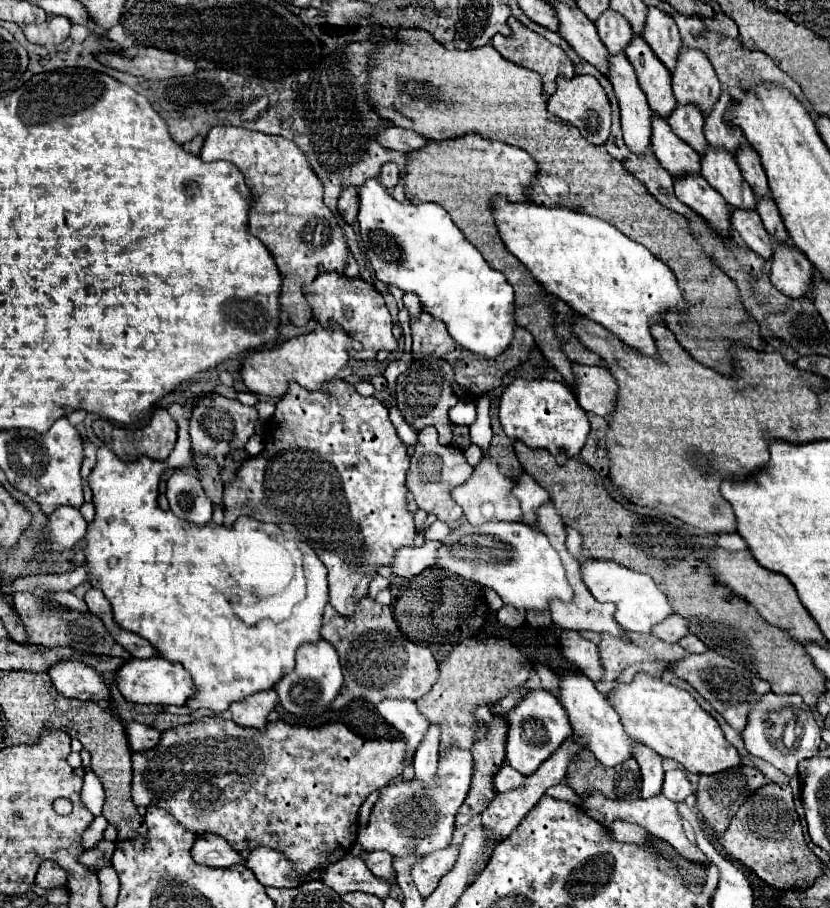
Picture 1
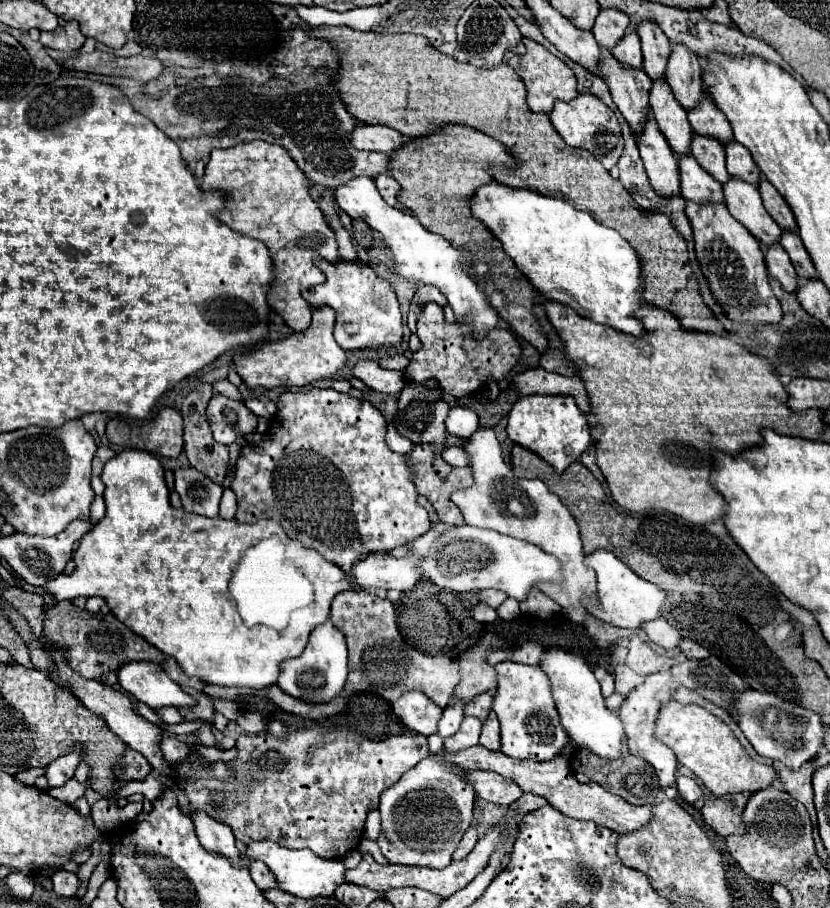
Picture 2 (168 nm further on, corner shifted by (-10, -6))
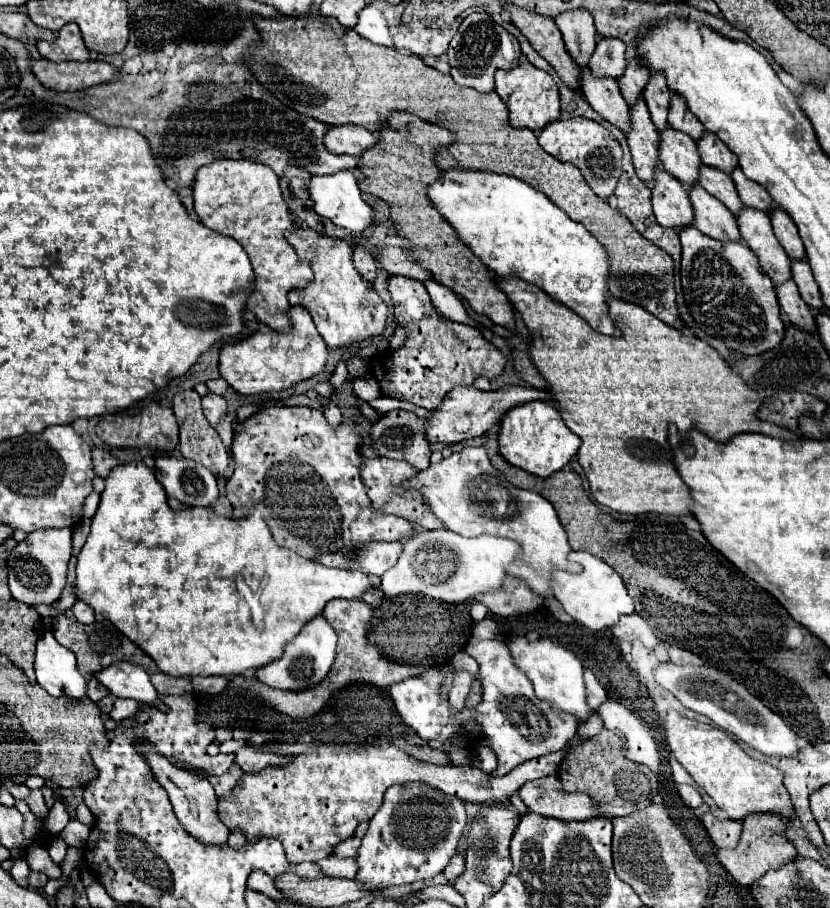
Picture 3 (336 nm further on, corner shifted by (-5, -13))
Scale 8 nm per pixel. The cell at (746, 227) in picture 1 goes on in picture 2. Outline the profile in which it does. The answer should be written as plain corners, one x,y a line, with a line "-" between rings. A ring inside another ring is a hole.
774,243
774,245
766,247
764,249
764,259
766,259
766,267
768,267
770,275
774,279
778,279
786,291
794,293
796,283
798,283
798,275
794,271
794,265
790,263
790,257
782,249
782,245

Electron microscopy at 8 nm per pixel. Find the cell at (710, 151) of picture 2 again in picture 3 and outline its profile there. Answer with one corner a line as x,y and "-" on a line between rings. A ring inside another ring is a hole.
701,166
699,186
705,188
717,200
721,200
733,214
743,210
743,202
739,200
739,194
737,194
735,184
729,174
725,174
717,168
711,168
711,166

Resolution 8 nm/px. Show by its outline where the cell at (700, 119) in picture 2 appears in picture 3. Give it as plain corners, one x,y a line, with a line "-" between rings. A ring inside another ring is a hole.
705,132
705,136
697,140
697,146
705,166
717,166
717,170
725,170
727,174
739,166
735,154
711,132

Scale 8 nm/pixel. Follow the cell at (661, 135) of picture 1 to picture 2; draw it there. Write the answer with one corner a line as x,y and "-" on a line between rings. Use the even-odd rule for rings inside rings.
692,155
678,157
680,195
688,201
724,201
722,183
718,183

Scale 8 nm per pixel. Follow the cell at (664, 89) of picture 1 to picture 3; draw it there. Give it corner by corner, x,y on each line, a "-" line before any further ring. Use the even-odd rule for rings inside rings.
667,128
661,132
661,164
673,174
681,184
695,186
697,184
697,166
701,166
701,158
697,154
697,144
683,132

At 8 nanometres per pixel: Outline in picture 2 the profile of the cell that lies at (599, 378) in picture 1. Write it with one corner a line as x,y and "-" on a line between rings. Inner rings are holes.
542,367
530,369
520,373
514,379
516,389
520,391
520,395
534,395
534,393
550,393
550,395
572,395
578,403
578,407
582,409
582,413
592,413
592,403
588,399
586,387
582,383
582,379
578,375
572,377
564,377
558,373
550,373

